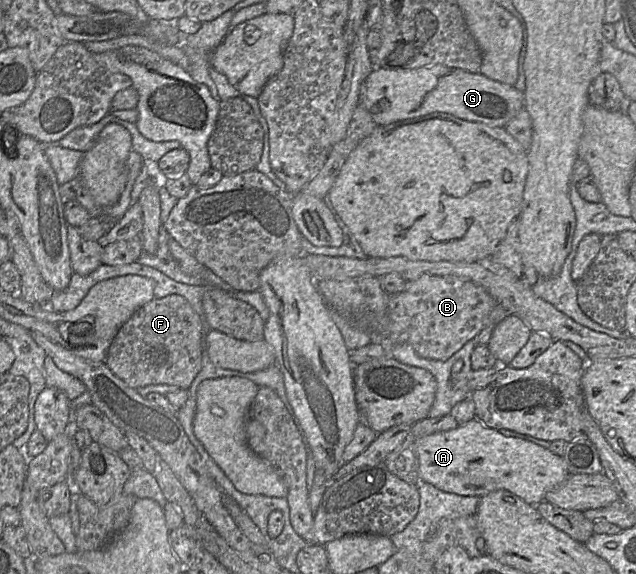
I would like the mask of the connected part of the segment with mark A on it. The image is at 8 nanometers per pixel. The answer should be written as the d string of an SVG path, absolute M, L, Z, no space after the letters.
M478 419L418 438L415 453L419 479L441 491L464 496L482 497L492 491L507 490L526 503L536 505L570 475L564 459L548 448L504 436Z

